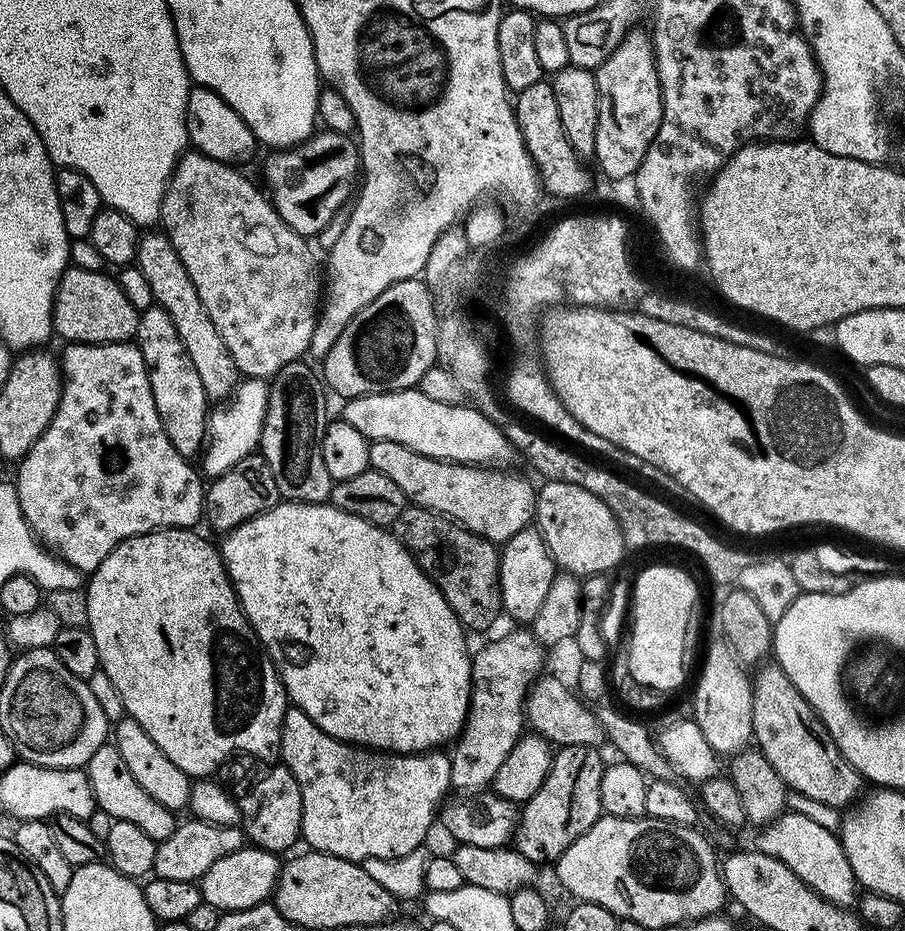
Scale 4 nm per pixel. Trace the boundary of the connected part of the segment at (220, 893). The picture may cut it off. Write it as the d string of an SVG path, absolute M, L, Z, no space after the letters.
M255 846L242 847L234 853L218 858L206 870L198 881L200 899L203 903L216 907L221 914L253 908L265 903L275 893L281 867L282 860L277 853Z

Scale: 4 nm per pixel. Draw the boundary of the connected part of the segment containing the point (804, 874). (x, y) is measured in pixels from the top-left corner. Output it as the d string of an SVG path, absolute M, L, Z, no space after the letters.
M786 810L768 824L761 832L755 847L757 851L778 858L788 869L801 878L825 900L840 907L851 907L856 900L857 883L839 835L823 828L804 814Z

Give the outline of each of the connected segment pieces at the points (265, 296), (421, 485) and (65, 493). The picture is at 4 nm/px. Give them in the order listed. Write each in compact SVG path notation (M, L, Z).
M185 151L172 171L172 177L168 179L168 189L160 207L159 223L170 238L178 258L182 258L182 266L186 266L186 274L190 274L190 282L194 282L198 298L202 298L202 306L206 306L206 314L210 314L210 322L218 326L218 334L222 334L222 342L226 342L226 350L230 350L237 370L248 378L271 378L278 370L282 370L282 366L301 359L308 351L310 338L314 338L314 326L322 311L322 268L321 265L320 268L316 265L316 256L308 245L311 243L290 230L290 226L286 226L286 222L282 222L277 214L271 199L263 191L260 193L240 172L243 171L239 167L223 164L201 152Z
M374 440L368 445L368 466L386 474L406 494L415 507L441 512L455 523L493 542L514 538L518 530L529 527L536 515L537 489L524 476L496 466L451 464L418 454L398 442Z
M125 342L122 344L74 344L69 343L64 352L64 357L59 357L58 363L62 369L62 387L60 389L60 401L56 407L54 418L46 430L34 442L31 450L19 461L14 477L18 502L22 506L22 514L26 522L32 528L36 539L59 556L70 566L74 566L81 574L91 574L100 567L110 553L124 540L135 536L141 536L147 532L156 532L159 528L190 528L195 529L196 523L201 523L204 514L205 481L201 473L191 468L189 461L174 450L166 430L162 426L162 418L158 418L158 406L154 406L154 394L150 390L150 378L144 365L144 359L135 343Z

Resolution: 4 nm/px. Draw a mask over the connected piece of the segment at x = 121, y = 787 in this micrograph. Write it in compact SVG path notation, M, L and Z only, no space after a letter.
M106 742L98 746L98 750L94 750L88 760L86 771L90 786L94 790L96 807L101 813L105 812L112 820L134 822L138 830L146 830L146 834L150 834L150 838L157 842L169 839L174 834L178 825L177 813L154 802L154 798L150 798L150 794L146 794L142 786L138 786L134 774L130 774L130 769L126 767L122 754L118 754L115 743Z

